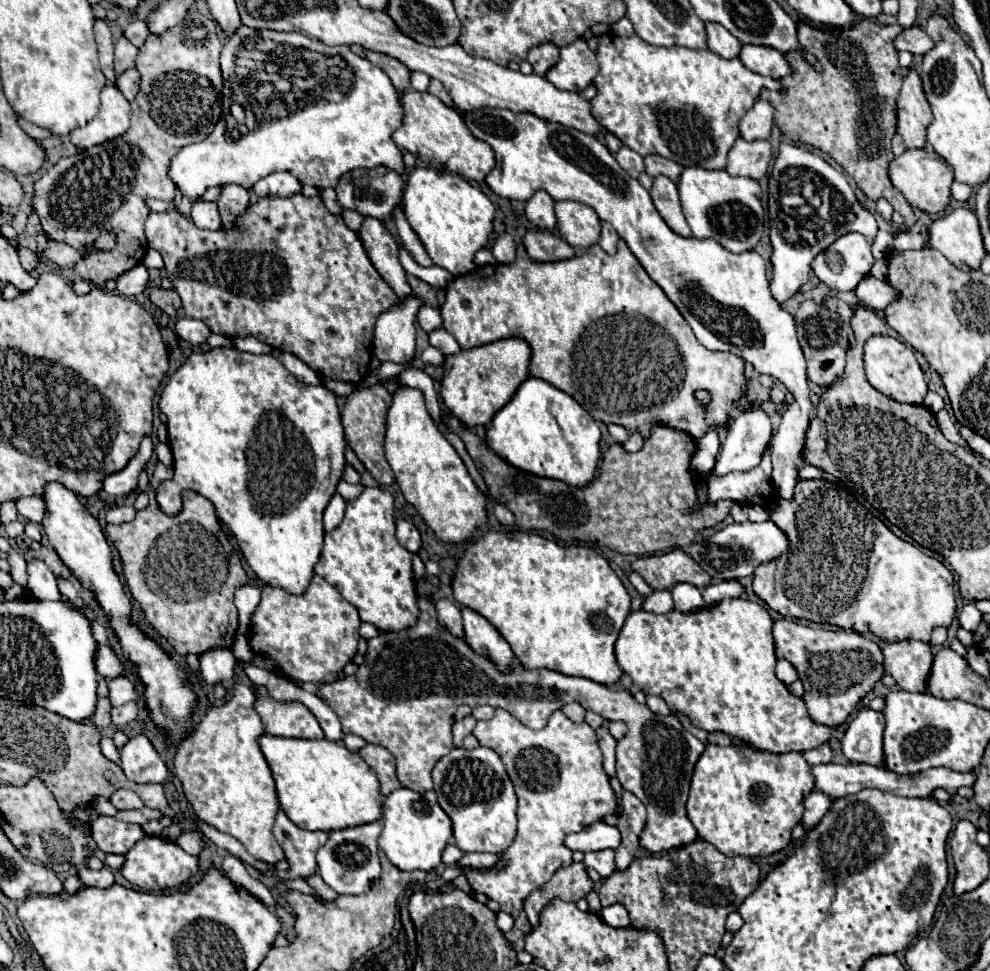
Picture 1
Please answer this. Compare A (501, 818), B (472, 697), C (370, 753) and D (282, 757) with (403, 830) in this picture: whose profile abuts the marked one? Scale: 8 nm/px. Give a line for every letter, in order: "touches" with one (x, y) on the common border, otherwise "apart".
A: touches (449, 818)
B: touches (412, 789)
C: touches (392, 791)
D: touches (381, 808)

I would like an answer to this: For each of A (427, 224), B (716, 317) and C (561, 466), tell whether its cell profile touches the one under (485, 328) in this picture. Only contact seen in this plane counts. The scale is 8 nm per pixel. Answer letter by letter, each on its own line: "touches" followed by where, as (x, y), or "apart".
A: touches (466, 272)
B: touches (676, 306)
C: touches (568, 395)

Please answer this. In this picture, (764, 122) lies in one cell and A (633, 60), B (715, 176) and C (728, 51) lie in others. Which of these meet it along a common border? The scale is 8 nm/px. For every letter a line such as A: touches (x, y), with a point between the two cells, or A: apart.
A: touches (744, 115)
B: apart
C: apart

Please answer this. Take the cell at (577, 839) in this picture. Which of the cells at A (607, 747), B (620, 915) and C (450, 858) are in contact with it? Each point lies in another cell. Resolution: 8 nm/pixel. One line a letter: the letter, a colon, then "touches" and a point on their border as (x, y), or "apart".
A: apart
B: apart
C: apart

